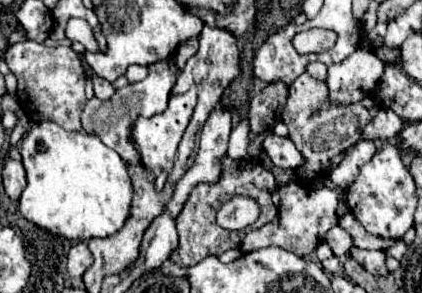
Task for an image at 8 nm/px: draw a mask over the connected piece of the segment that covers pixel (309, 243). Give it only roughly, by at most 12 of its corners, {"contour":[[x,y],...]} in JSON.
{"contour":[[298,181],[242,251],[276,245],[306,257],[338,223],[338,195]]}

